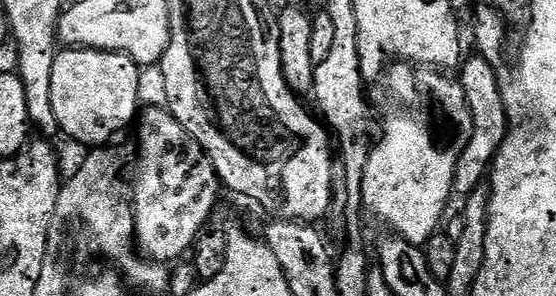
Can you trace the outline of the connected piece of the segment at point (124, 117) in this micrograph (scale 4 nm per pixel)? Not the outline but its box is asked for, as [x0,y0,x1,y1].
[53,50,141,143]

